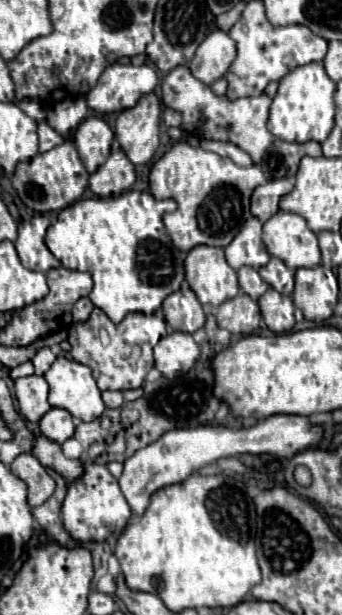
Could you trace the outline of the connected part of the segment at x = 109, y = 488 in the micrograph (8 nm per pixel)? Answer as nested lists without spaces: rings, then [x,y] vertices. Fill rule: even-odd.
[[[96,463],[84,465],[84,475],[68,487],[68,495],[62,505],[64,527],[72,535],[72,539],[80,543],[86,543],[86,541],[102,543],[110,539],[114,533],[120,533],[128,525],[130,515],[132,511],[120,491],[118,479],[106,467]]]

